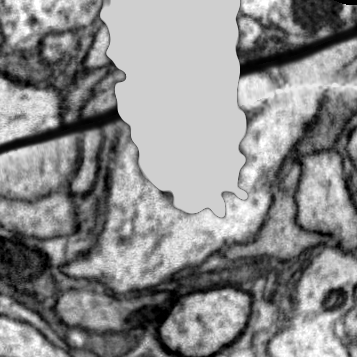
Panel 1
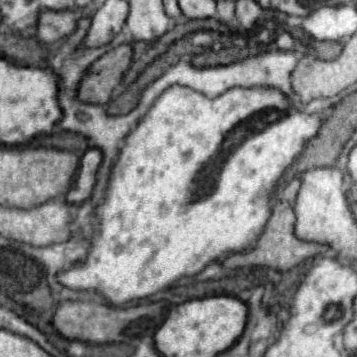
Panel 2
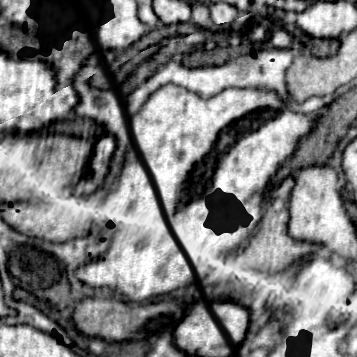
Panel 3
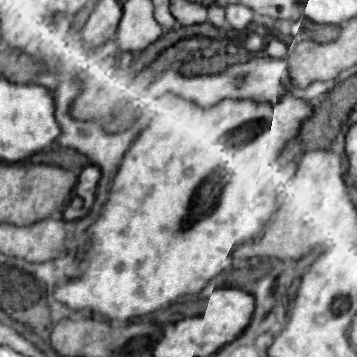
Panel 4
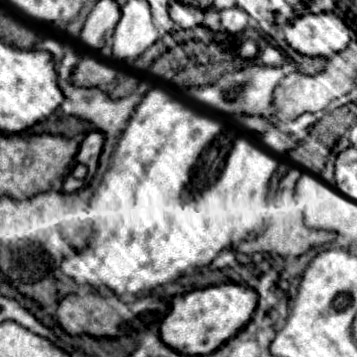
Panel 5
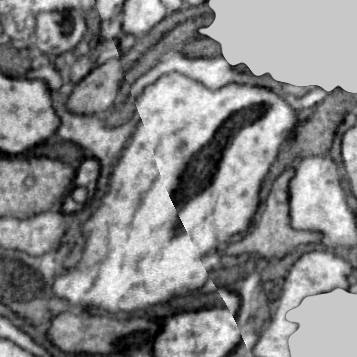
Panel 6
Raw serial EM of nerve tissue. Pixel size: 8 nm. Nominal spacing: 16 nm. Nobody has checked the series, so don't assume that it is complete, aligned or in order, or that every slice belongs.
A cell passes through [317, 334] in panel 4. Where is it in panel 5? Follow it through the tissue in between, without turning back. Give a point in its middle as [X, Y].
[317, 338]

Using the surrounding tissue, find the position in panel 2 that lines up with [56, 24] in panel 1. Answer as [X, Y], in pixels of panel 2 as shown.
[54, 4]

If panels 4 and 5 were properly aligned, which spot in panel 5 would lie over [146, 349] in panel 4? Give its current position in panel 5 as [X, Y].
[154, 324]

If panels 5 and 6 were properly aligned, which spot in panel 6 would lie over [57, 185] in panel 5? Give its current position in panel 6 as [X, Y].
[58, 206]

